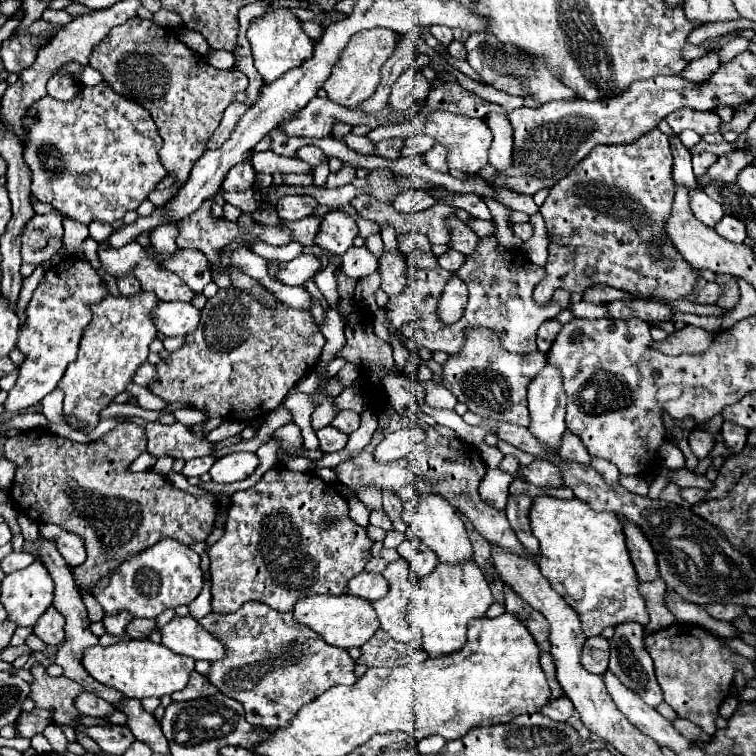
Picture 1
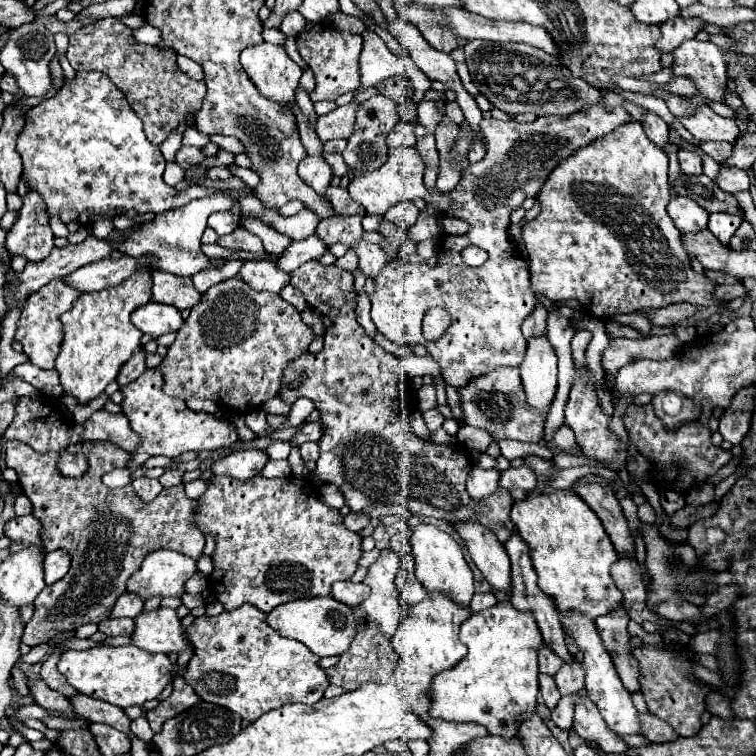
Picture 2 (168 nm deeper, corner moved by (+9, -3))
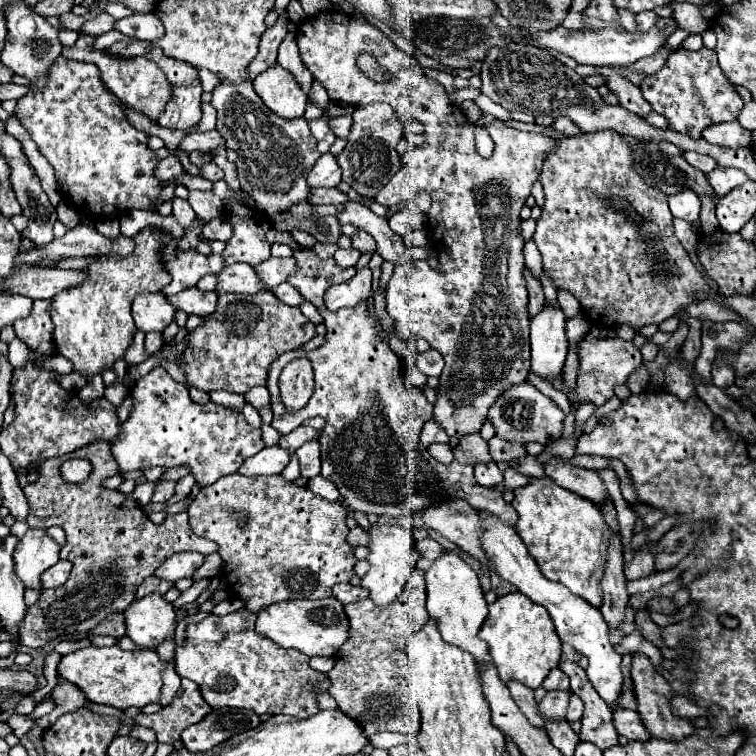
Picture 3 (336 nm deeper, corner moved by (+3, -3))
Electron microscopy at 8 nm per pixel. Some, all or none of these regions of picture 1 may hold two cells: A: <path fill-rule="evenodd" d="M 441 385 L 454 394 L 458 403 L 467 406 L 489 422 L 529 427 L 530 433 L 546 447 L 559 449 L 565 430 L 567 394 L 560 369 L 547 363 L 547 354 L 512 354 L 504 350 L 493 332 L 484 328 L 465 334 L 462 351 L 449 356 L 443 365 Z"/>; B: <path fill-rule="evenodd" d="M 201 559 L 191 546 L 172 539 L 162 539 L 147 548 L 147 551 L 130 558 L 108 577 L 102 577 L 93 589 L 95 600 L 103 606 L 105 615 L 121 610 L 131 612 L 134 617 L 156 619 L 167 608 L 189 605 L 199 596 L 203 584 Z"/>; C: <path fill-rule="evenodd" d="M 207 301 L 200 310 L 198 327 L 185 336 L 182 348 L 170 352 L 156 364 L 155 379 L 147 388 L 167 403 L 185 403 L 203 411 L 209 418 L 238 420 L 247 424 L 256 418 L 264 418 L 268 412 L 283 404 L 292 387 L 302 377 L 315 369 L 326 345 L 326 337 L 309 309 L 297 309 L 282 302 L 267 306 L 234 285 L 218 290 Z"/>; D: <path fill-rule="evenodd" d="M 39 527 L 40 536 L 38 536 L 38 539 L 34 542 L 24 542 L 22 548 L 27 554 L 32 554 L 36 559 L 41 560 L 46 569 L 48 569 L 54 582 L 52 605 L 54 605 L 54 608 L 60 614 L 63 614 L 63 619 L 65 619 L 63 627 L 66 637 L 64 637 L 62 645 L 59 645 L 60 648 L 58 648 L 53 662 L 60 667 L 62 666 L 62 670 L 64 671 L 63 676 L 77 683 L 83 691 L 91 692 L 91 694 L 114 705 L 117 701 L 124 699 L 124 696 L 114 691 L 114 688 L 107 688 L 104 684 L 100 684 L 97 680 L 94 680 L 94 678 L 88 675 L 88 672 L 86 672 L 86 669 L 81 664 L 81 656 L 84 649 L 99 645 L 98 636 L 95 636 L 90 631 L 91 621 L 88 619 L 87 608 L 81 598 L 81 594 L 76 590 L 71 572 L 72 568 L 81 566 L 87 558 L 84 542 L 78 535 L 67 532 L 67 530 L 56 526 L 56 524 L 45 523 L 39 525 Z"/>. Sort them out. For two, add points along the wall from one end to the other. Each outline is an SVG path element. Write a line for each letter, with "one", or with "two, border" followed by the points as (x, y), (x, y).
A: two, border (547, 363), (529, 381), (526, 388), (529, 426)
B: one
C: one
D: two, border (40, 535), (43, 534), (55, 542), (57, 551), (70, 569)

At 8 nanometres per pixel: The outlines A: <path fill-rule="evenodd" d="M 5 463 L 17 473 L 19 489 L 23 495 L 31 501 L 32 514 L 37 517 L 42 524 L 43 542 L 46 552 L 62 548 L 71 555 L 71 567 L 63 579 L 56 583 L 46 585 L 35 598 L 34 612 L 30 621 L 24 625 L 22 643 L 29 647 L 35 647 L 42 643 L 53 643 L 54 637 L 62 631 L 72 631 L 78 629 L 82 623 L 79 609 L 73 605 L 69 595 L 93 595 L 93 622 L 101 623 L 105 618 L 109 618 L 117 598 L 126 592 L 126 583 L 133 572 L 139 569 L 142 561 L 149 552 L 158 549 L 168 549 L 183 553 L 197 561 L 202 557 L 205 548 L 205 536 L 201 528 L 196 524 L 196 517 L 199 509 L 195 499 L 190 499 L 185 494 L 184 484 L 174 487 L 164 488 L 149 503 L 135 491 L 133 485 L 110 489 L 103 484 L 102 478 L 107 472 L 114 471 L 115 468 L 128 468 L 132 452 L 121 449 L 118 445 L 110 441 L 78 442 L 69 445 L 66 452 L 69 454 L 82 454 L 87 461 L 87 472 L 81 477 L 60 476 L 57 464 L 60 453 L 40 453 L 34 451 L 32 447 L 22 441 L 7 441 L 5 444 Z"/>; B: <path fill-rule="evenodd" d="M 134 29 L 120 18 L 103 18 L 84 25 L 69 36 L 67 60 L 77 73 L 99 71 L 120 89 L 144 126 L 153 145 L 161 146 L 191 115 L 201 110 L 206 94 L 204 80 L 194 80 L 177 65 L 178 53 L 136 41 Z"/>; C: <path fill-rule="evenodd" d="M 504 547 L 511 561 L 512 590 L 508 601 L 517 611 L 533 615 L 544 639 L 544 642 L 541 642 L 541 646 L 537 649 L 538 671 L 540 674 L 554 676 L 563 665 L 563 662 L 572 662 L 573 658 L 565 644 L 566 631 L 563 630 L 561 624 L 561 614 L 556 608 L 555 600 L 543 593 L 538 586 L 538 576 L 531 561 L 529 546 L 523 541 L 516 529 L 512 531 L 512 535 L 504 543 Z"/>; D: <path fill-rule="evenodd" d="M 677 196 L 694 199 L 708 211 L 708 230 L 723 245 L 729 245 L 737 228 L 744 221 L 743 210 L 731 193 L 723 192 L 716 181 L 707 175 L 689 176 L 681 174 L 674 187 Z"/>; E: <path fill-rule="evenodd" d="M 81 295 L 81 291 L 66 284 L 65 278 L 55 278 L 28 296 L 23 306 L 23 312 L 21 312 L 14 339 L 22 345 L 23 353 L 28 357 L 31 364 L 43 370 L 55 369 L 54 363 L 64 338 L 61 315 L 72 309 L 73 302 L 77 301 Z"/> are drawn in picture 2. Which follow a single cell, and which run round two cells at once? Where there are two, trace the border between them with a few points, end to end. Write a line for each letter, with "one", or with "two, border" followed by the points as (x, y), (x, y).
A: one
B: one
C: two, border (544, 641), (553, 651), (563, 661)
D: two, border (710, 214), (712, 212), (726, 212), (742, 216)
E: one

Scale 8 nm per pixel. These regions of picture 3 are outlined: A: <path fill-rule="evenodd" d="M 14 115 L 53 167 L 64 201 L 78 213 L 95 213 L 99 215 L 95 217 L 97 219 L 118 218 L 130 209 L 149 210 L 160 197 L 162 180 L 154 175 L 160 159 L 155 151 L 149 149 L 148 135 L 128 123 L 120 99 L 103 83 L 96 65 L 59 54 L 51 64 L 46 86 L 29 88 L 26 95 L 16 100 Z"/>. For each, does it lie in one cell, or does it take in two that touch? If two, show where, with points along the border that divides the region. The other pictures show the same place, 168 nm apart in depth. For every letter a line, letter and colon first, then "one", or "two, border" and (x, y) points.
A: one

